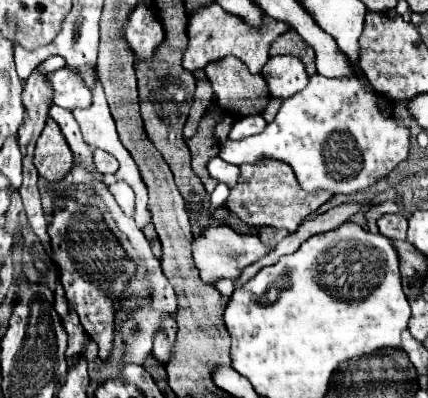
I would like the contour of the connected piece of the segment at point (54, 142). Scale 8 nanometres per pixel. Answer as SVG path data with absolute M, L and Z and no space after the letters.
M47 117L47 125L35 147L33 163L39 171L39 175L49 181L61 181L73 167L73 153L67 145L59 125L51 117Z

